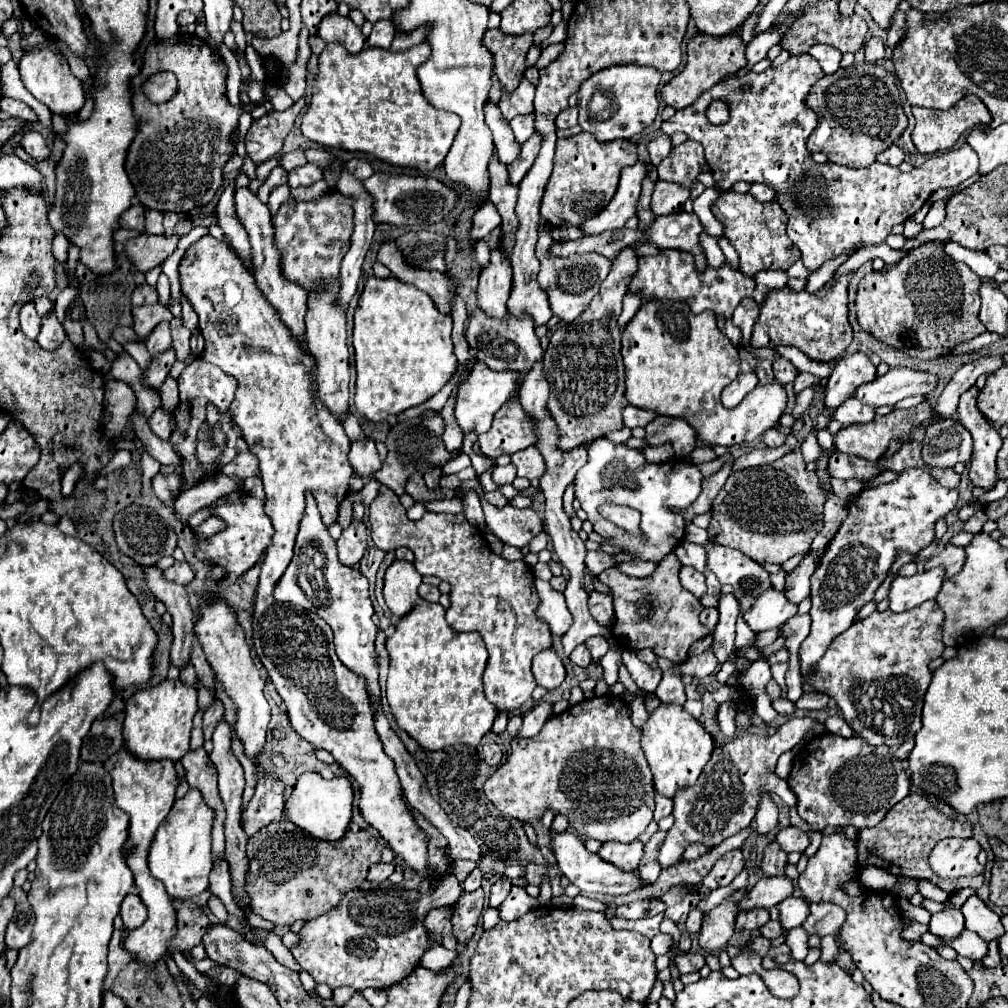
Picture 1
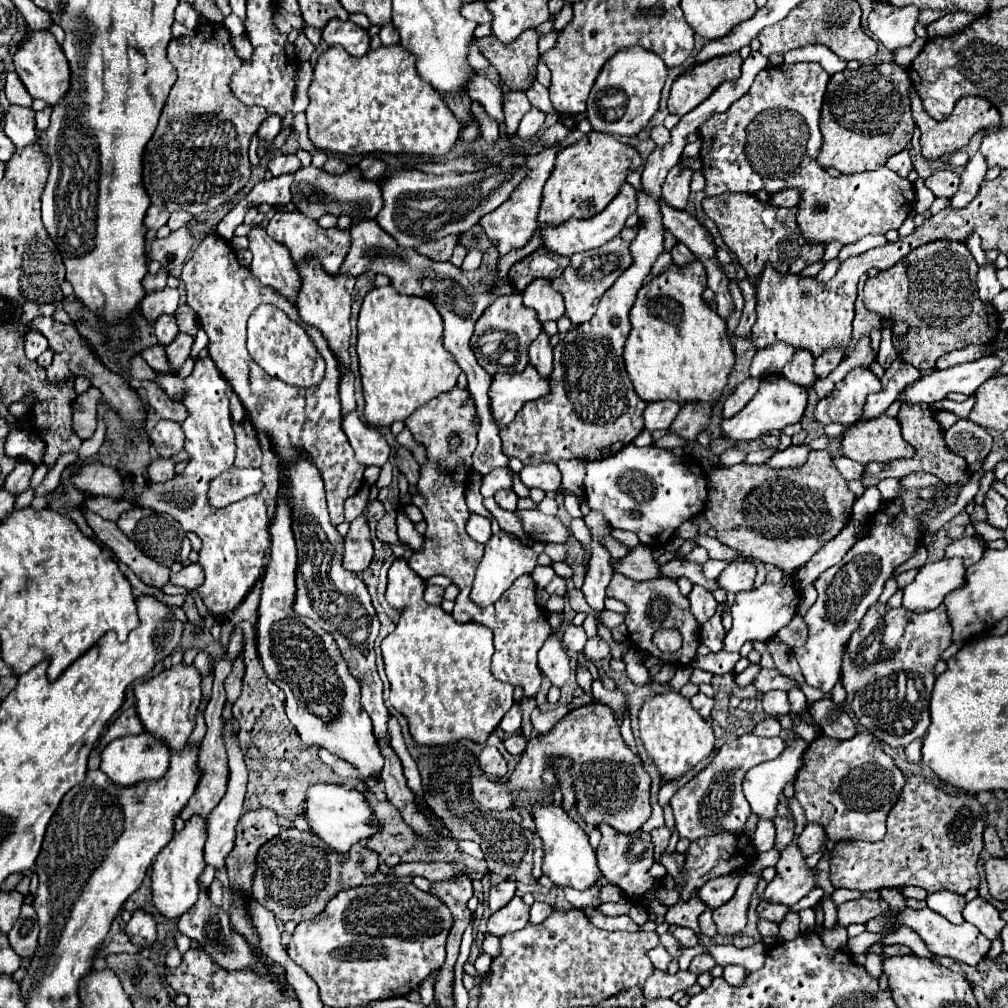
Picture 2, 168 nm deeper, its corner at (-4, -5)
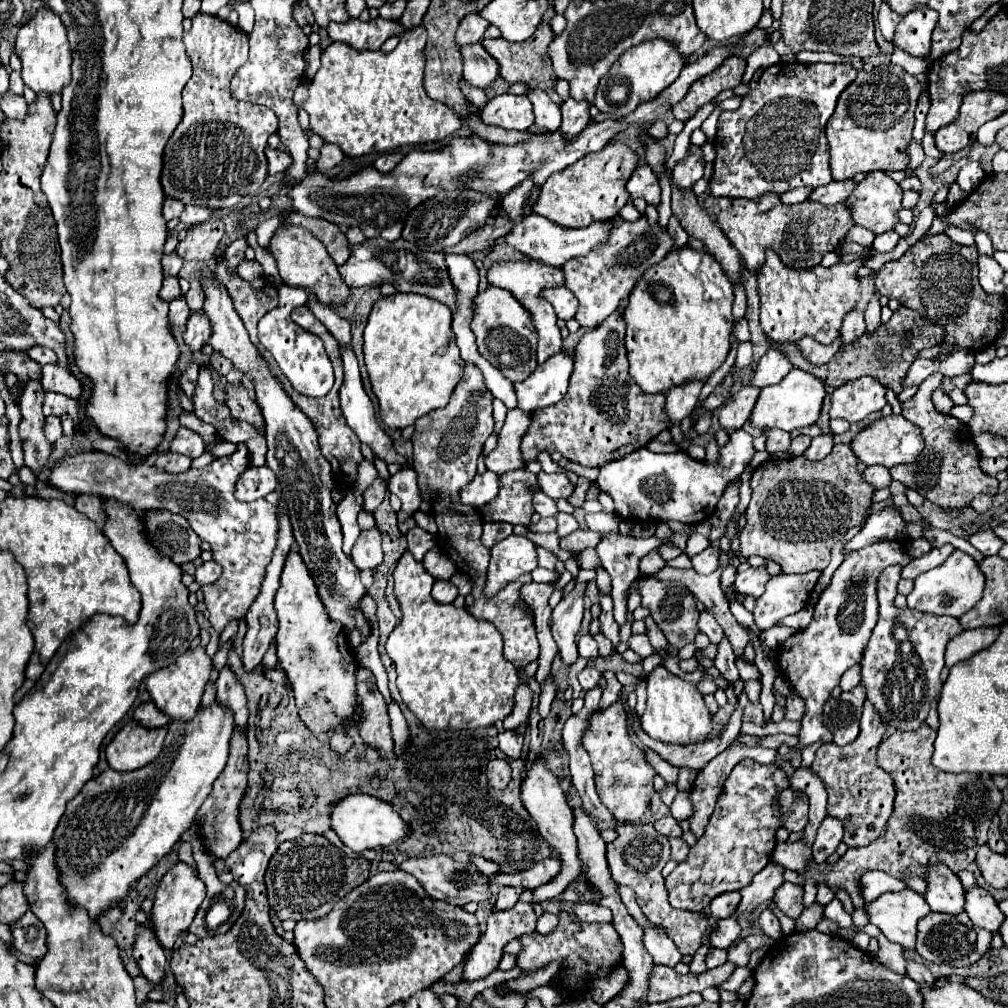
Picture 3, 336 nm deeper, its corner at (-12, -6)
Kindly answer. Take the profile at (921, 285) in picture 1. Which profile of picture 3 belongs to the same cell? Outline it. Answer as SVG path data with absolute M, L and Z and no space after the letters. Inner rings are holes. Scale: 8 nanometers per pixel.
M947 234L925 236L899 260L887 262L875 274L875 288L881 296L895 298L901 306L917 310L927 322L945 328L943 344L951 346L951 350L943 350L935 356L937 362L957 350L987 348L1003 332L1007 300L1003 296L989 296L981 288L977 278L977 248L955 244Z

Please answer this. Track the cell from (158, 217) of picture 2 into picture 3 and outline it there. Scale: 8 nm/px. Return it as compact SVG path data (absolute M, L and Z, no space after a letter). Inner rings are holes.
M167 198L165 204L163 204L163 218L165 220L171 220L171 218L179 218L179 214L183 212L183 204L179 200L173 200L173 198Z

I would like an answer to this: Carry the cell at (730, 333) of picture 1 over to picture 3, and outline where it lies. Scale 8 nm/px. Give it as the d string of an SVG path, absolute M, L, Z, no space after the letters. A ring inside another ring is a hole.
M639 166L627 182L627 190L631 198L645 198L647 204L659 206L661 202L661 188L655 172L649 166Z

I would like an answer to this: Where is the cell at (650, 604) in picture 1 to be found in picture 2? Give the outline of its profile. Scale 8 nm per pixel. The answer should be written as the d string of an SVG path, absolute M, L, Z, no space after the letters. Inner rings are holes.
M613 573L613 579L607 587L607 597L619 599L629 607L629 613L625 615L625 623L627 623L627 629L629 629L629 639L633 643L637 643L637 647L641 651L647 651L657 659L671 661L671 665L687 665L687 663L693 661L695 651L699 647L699 625L697 625L695 617L689 611L687 597L681 595L681 591L679 591L679 587L673 579L659 577L659 579L651 579L651 581L645 581L645 583L643 581L637 583L637 581L633 581L633 579L629 579L621 573ZM659 627L677 629L683 635L683 647L675 653L659 651L651 641L655 629L659 629Z

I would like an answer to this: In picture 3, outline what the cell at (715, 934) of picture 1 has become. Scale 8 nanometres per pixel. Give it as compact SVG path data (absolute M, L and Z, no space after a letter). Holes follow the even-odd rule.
M769 862L765 870L755 874L751 884L741 890L741 902L737 906L737 914L751 914L761 902L773 898L775 888L783 882L783 866Z

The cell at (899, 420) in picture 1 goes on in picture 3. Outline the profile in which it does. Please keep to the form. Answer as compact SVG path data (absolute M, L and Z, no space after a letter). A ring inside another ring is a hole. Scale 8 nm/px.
M895 414L873 420L865 430L861 430L851 440L851 450L855 452L855 456L865 466L881 464L881 466L891 468L891 466L897 466L897 464L909 464L909 462L917 460L917 456L923 452L923 448L925 448L925 444L923 444L923 438L919 434L919 428L915 428L903 416L895 416Z

